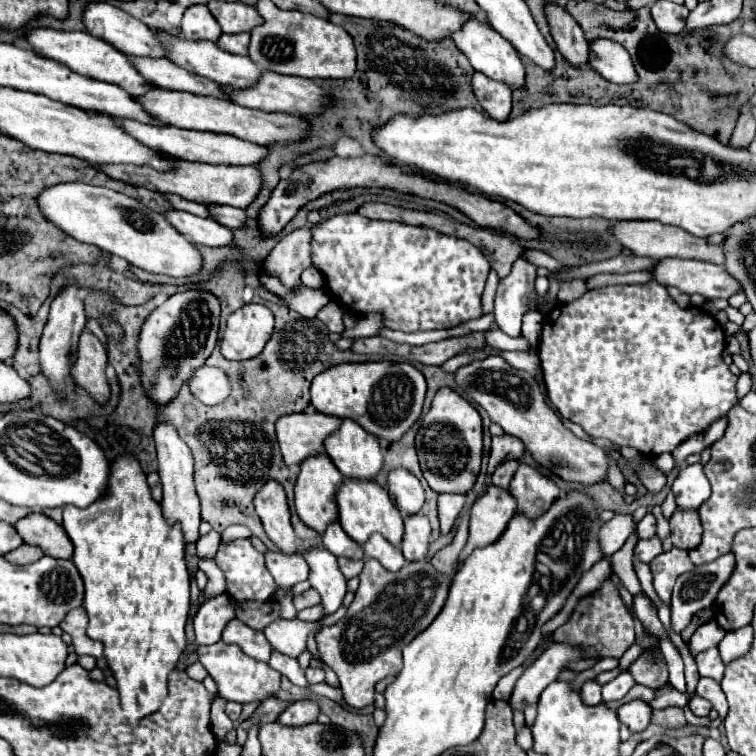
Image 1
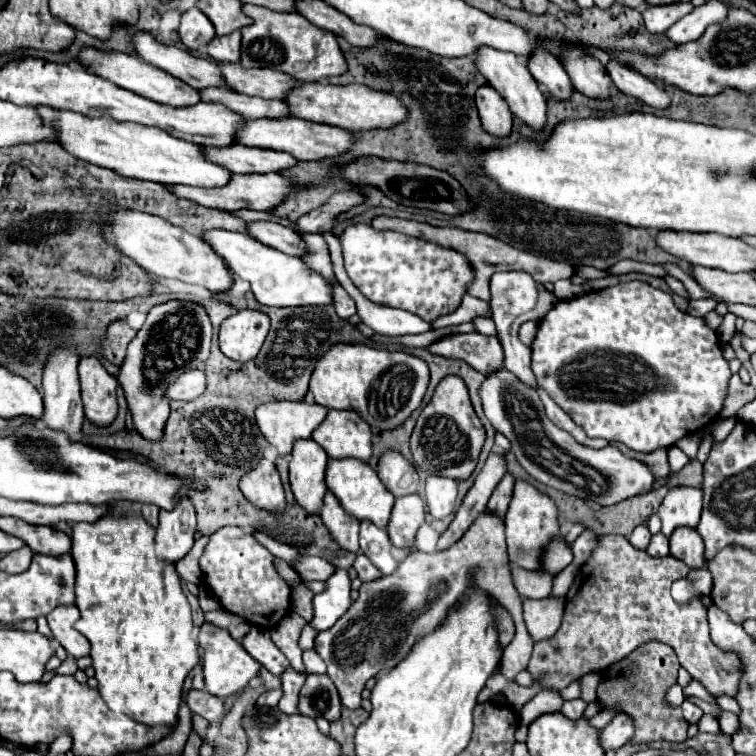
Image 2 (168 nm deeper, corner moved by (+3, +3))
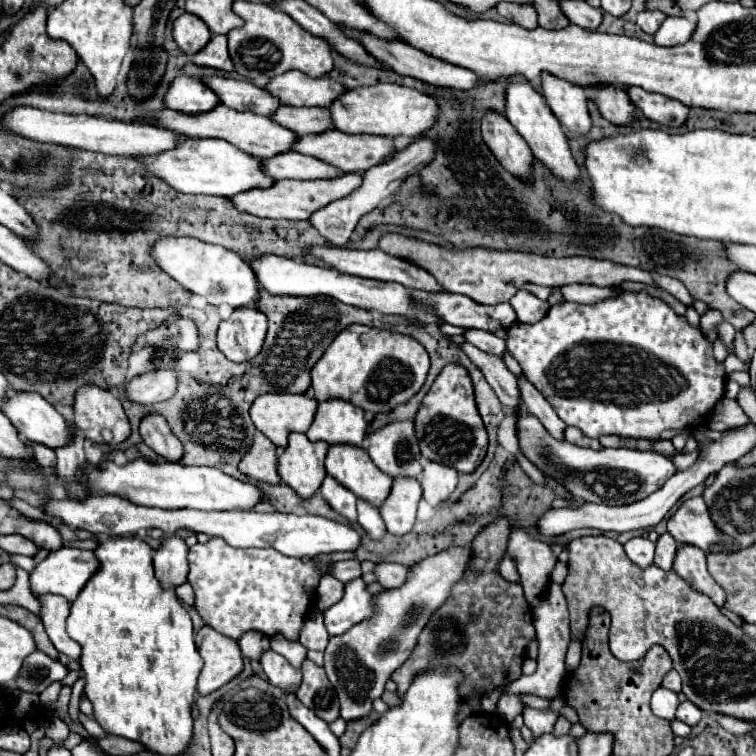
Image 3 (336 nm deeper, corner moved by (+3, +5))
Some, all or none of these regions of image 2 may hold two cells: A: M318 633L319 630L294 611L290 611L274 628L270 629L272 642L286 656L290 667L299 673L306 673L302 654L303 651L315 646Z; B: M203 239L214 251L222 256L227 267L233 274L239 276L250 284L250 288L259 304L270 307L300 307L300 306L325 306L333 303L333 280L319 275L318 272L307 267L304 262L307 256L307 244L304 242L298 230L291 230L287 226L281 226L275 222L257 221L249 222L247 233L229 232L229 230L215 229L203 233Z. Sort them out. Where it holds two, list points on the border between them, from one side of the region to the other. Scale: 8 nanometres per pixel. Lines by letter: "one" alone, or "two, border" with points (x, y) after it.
A: two, border (307, 623), (301, 629), (298, 636), (298, 644), (303, 650)
B: two, border (247, 233), (262, 243), (283, 251), (287, 255), (296, 255), (303, 259)

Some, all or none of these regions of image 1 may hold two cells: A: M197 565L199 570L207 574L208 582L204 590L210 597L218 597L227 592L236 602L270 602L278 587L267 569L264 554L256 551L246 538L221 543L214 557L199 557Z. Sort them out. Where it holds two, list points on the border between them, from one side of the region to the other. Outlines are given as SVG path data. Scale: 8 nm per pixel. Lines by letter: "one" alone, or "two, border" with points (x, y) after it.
A: two, border (214, 557), (213, 561), (225, 577), (226, 591)

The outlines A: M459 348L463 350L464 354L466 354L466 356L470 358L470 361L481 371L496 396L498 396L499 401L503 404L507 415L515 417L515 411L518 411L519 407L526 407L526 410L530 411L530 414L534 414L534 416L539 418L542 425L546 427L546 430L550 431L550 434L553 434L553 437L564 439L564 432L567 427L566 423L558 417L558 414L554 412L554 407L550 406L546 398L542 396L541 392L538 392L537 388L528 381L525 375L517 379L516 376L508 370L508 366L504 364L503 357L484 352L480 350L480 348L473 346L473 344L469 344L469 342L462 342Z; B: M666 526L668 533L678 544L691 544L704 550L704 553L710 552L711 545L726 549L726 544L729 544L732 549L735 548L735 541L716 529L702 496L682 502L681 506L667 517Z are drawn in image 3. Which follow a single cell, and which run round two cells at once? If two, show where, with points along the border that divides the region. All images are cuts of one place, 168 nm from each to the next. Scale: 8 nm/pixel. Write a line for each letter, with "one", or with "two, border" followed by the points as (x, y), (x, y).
A: two, border (517, 379), (518, 393), (522, 405)
B: one

